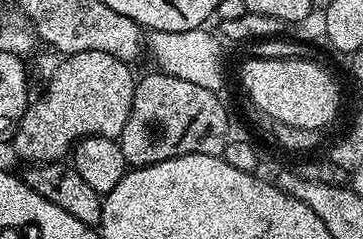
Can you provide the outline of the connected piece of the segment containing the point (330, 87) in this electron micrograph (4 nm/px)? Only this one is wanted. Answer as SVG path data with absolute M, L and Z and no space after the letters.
M247 58L242 67L242 87L246 90L246 99L262 110L267 120L322 131L338 115L338 87L324 68L304 58Z

